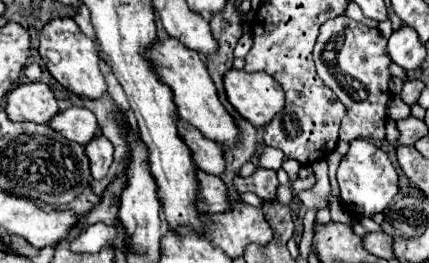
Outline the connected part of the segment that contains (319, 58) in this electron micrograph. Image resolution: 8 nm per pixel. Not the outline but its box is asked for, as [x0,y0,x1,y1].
[313,16,393,142]

